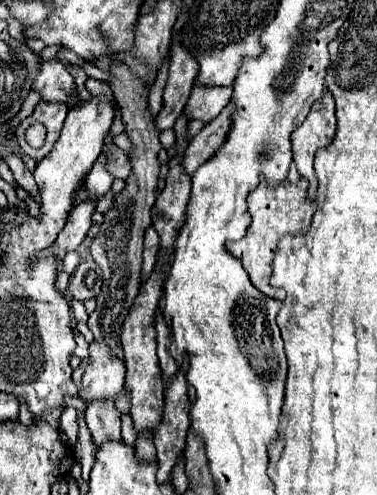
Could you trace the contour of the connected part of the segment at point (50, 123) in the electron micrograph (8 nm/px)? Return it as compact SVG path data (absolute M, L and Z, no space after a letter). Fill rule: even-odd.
M40 101L40 103L36 105L34 113L32 113L30 117L26 117L26 119L20 123L20 127L16 129L16 137L18 137L20 149L22 149L24 153L28 153L30 157L34 157L36 161L40 161L42 157L46 157L46 155L50 153L50 149L54 147L54 143L58 141L58 135L60 135L62 127L64 127L66 115L68 115L68 107L66 107L64 103L44 103L44 101ZM34 123L42 123L42 125L46 127L46 131L48 131L48 137L46 137L46 141L44 141L44 145L42 145L40 149L30 147L30 145L26 143L26 139L24 139L26 129L28 129L30 125L34 125Z

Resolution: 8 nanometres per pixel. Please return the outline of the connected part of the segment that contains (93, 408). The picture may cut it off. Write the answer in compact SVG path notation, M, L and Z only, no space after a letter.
M90 403L86 409L86 425L96 447L120 439L120 413L114 403Z

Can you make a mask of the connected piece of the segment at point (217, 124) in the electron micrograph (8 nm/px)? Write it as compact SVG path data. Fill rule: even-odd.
M226 105L224 111L214 121L204 125L204 129L190 139L186 151L180 157L180 165L184 173L192 175L198 169L198 165L202 165L210 155L214 155L214 151L222 145L226 131L230 129L232 113L234 113L234 107Z

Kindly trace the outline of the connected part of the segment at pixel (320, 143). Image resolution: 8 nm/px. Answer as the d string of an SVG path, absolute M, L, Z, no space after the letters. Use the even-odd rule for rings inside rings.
M326 93L322 101L318 101L308 113L306 121L292 135L294 163L298 173L308 179L308 195L306 199L316 197L316 175L314 175L314 155L318 149L330 145L336 133L336 105L332 95Z

